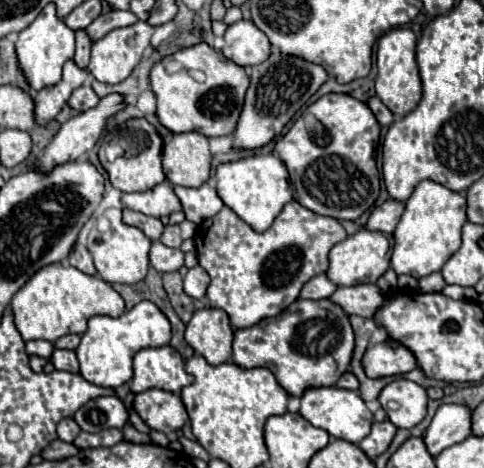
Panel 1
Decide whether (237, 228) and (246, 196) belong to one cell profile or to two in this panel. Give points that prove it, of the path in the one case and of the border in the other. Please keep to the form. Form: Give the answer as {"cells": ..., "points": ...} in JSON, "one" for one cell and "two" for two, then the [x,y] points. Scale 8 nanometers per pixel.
{"cells":"two","points":[[225,205],[236,212],[256,232],[265,232],[272,226],[282,208],[293,199]]}

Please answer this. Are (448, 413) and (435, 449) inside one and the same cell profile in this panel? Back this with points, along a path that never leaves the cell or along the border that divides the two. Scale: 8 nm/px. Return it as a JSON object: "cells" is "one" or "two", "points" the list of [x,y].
{"cells":"one","points":[[446,431],[436,448]]}

